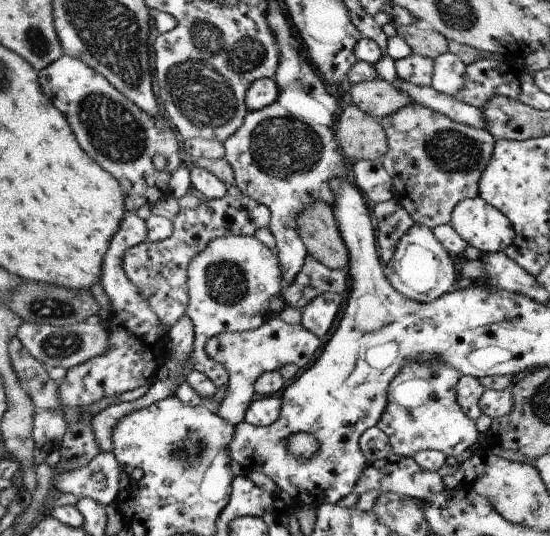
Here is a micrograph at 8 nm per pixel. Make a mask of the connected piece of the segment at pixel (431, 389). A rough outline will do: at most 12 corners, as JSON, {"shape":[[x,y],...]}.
{"shape":[[411,361],[390,383],[379,429],[393,454],[459,458],[478,438],[463,375]]}

